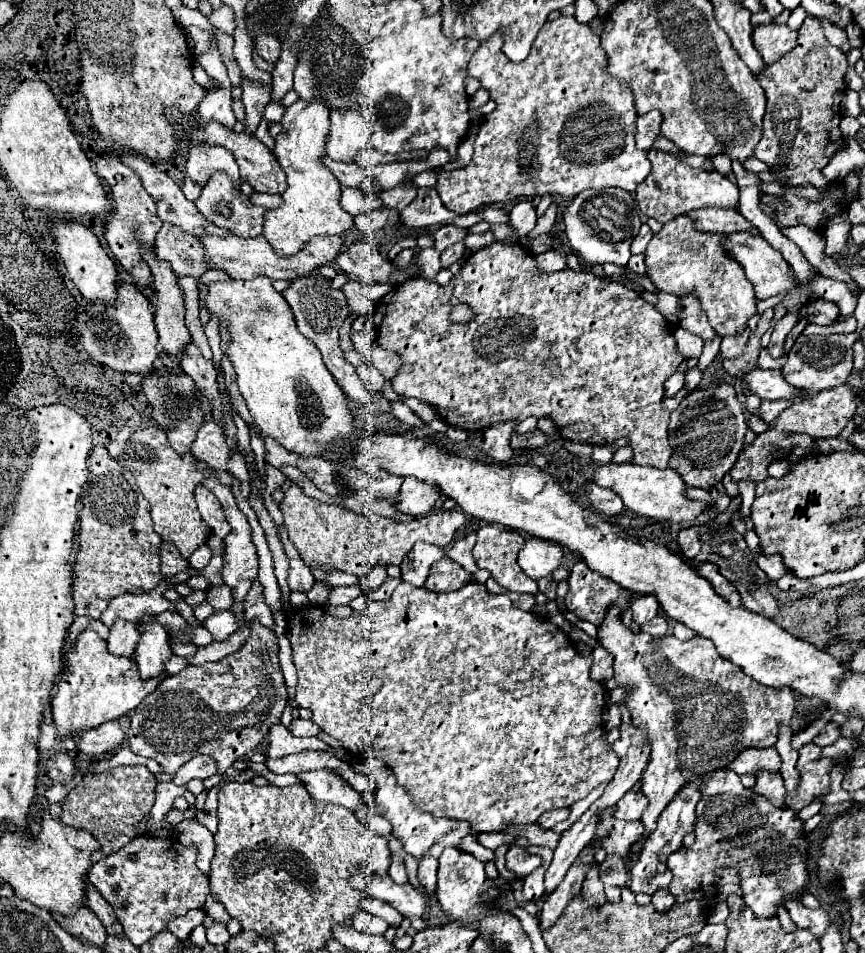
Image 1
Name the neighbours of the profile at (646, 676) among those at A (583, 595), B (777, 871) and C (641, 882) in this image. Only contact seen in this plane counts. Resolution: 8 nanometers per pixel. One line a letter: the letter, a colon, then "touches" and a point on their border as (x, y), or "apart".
A: touches (608, 608)
B: touches (711, 771)
C: touches (658, 817)

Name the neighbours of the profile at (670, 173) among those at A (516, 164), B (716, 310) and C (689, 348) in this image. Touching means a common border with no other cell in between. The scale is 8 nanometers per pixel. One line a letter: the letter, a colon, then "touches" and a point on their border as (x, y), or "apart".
A: touches (648, 173)
B: touches (673, 218)
C: apart

